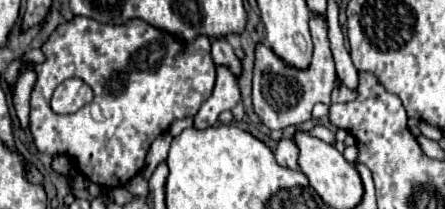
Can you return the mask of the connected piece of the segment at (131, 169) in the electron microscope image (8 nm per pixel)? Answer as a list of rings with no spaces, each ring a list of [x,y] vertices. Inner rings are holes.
[[[74,17],[50,35],[42,51],[46,55],[46,63],[34,65],[38,81],[30,97],[30,133],[34,135],[34,143],[42,153],[68,155],[82,175],[106,189],[122,187],[138,175],[152,141],[166,133],[176,119],[194,117],[194,113],[198,113],[198,105],[210,97],[216,81],[216,65],[210,55],[208,37],[198,37],[198,41],[186,45],[186,41],[178,41],[178,37],[170,37],[170,33],[162,33],[162,29],[146,25],[146,21],[102,25],[88,17]],[[72,77],[88,83],[94,91],[94,99],[72,115],[54,115],[50,109],[52,93],[62,81]]]

